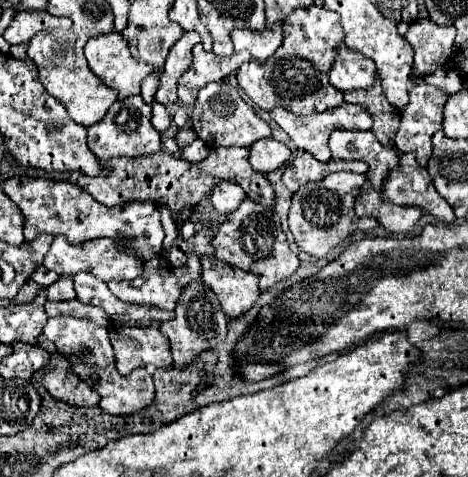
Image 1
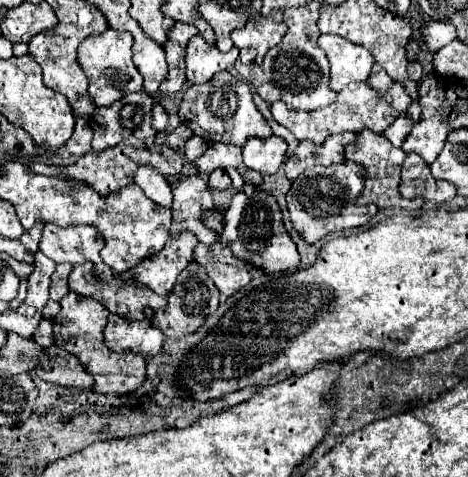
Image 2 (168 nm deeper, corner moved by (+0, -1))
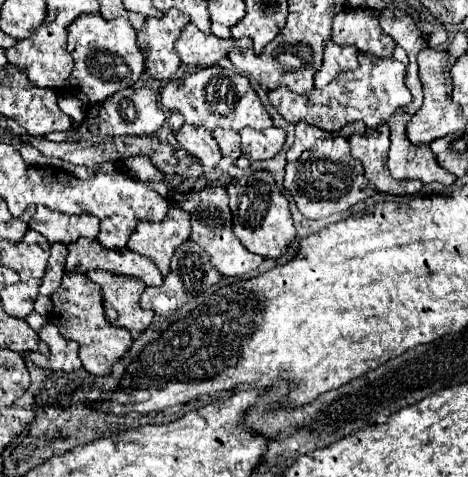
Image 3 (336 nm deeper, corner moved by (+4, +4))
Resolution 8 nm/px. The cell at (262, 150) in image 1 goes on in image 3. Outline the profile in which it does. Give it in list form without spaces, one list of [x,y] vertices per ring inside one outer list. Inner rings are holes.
[[[244,128],[240,130],[242,136],[242,148],[244,156],[248,160],[268,160],[274,158],[286,140],[286,130],[284,128],[268,128],[268,130],[254,130],[254,128]]]

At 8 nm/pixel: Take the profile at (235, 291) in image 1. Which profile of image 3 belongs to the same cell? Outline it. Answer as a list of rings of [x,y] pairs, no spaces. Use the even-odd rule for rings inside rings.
[[[208,186],[202,192],[190,192],[180,200],[180,208],[190,214],[190,222],[192,222],[190,238],[196,240],[212,256],[212,264],[222,276],[242,276],[254,272],[264,262],[262,256],[248,252],[234,236],[232,214],[228,208],[228,194],[224,186]]]

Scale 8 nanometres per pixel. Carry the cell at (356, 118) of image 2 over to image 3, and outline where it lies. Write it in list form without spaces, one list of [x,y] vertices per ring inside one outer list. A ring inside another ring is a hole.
[[[358,50],[358,68],[338,72],[338,76],[326,88],[314,88],[306,94],[296,94],[284,86],[270,90],[268,98],[272,106],[288,120],[306,120],[312,126],[324,128],[328,132],[340,132],[348,122],[362,120],[366,126],[384,124],[396,108],[410,102],[410,92],[404,84],[404,64],[394,58],[380,58]]]

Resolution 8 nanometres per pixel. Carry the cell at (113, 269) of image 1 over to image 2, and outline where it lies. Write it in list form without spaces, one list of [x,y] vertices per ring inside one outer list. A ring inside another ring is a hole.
[[[44,225],[40,251],[56,263],[92,263],[94,275],[110,281],[116,271],[104,265],[100,251],[104,247],[102,236],[90,225],[76,225],[76,227],[58,227],[58,225]]]

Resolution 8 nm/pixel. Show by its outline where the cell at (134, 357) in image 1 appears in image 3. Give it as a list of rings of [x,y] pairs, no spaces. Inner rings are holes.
[[[88,270],[86,278],[102,288],[104,312],[110,324],[120,324],[130,332],[144,332],[154,312],[140,308],[140,294],[146,284],[140,278],[114,274],[110,270]]]

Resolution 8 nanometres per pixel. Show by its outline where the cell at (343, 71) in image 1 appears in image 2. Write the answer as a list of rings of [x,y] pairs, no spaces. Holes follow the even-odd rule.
[[[320,35],[318,45],[326,51],[330,61],[330,85],[334,91],[368,79],[374,57],[364,47],[358,47],[340,35]]]

